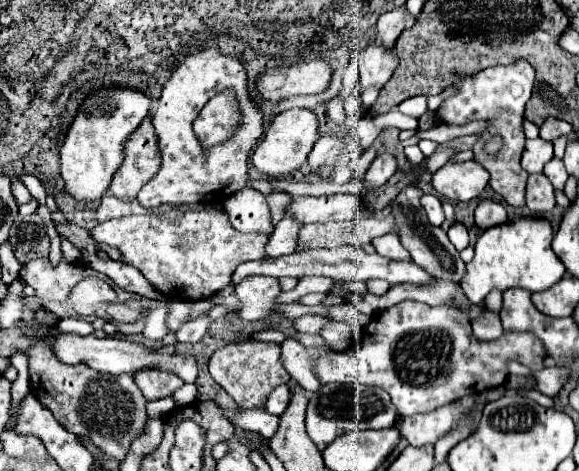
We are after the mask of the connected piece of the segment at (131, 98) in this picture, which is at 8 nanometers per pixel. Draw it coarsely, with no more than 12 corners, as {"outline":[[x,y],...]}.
{"outline":[[131,89],[85,99],[61,147],[65,191],[99,201],[151,113]]}

